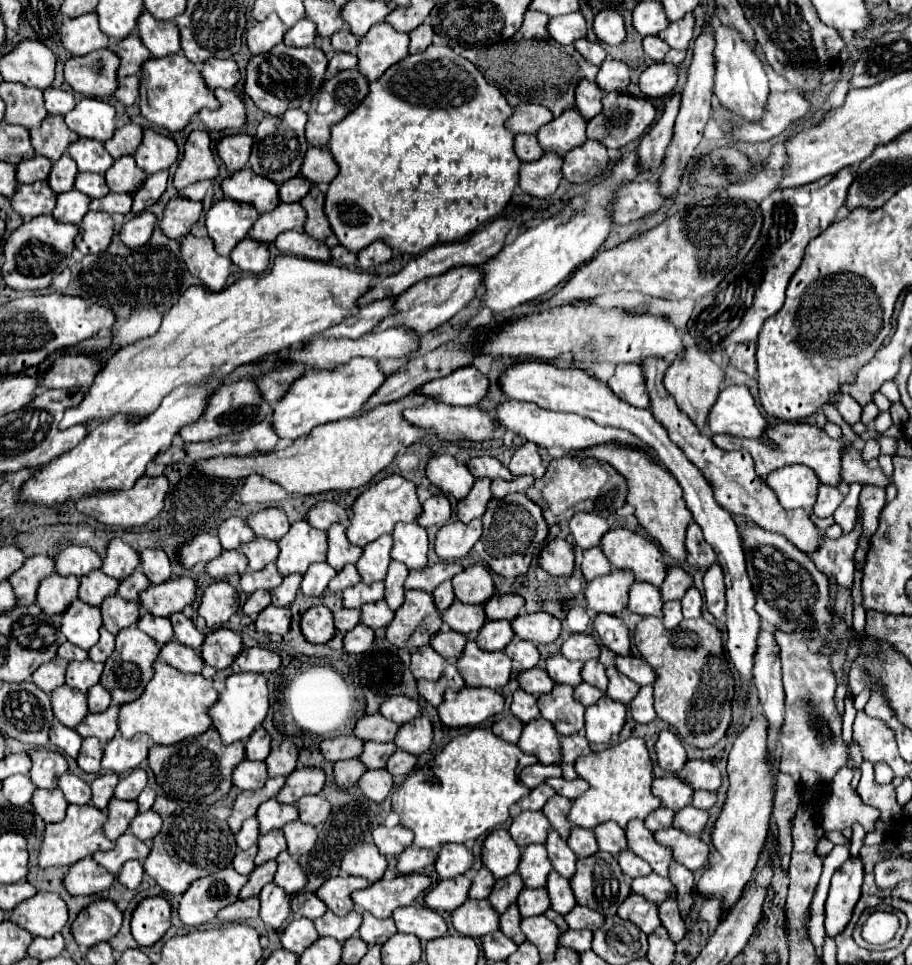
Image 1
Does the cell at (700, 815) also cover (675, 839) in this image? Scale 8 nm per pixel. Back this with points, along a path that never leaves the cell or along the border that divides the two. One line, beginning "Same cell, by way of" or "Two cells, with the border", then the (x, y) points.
Two cells, with the border (672, 826), (673, 828), (678, 828), (683, 832), (699, 836)

